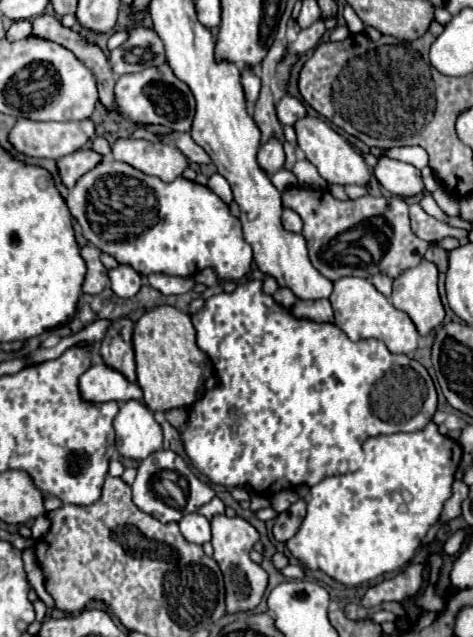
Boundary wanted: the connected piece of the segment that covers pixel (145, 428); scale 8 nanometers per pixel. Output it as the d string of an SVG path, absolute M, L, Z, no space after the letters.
M128 401L120 405L114 431L116 451L126 459L142 461L162 449L162 429L144 403Z

